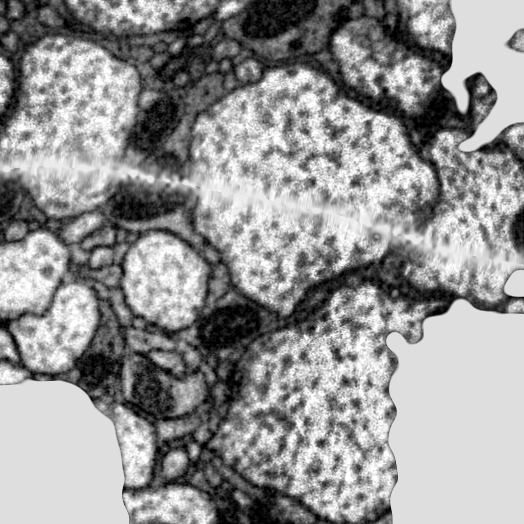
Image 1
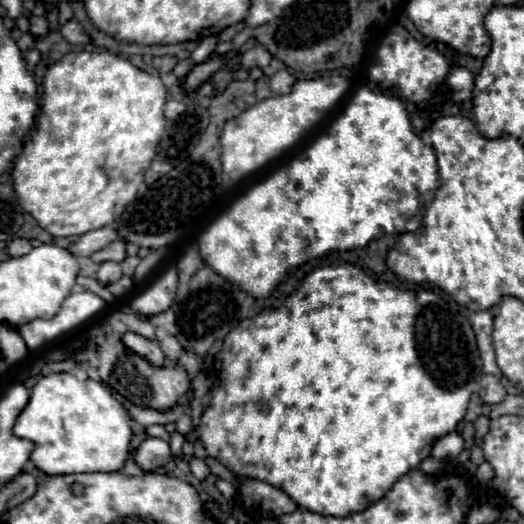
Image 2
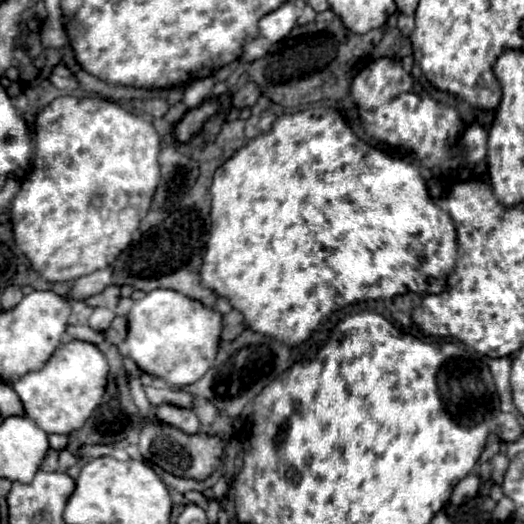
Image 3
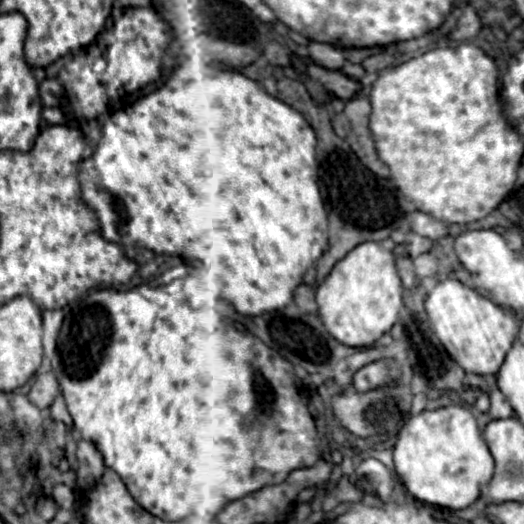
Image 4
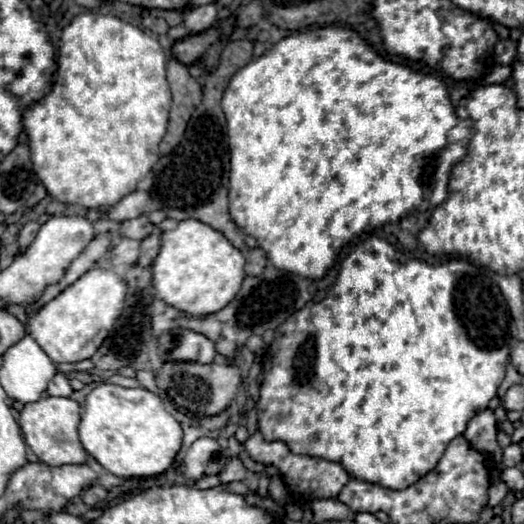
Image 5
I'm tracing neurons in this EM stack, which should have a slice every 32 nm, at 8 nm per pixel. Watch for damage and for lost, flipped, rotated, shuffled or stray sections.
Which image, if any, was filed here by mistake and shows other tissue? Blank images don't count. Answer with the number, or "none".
none

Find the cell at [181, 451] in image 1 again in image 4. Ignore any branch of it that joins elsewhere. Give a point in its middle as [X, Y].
[372, 476]

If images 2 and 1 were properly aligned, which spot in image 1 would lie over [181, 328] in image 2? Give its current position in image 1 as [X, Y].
[204, 341]

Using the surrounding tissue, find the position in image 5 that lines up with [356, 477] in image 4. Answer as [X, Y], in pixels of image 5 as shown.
[223, 456]

